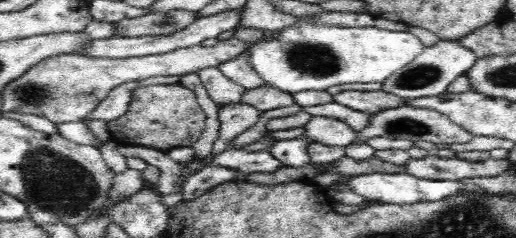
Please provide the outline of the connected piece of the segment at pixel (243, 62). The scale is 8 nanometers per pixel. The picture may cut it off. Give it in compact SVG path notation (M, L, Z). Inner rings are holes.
M265 34L260 41L256 41L256 43L250 43L248 47L246 47L246 51L242 51L236 59L230 59L230 61L224 61L224 63L220 63L218 65L218 71L222 72L222 74L225 77L228 77L228 79L232 80L232 82L238 83L239 85L242 85L246 90L248 89L256 89L256 87L262 87L264 84L264 80L260 78L260 75L252 69L252 66L250 65L248 56L249 56L249 51L250 48L254 45L257 44L258 42L261 42L262 40L268 40L267 34Z

